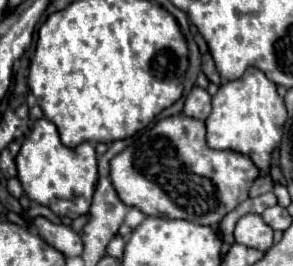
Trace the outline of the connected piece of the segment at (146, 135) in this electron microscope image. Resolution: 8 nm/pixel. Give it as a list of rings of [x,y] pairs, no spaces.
[[[184,113],[172,115],[156,121],[154,127],[142,131],[132,145],[128,145],[122,153],[118,153],[110,161],[110,179],[114,189],[118,189],[118,197],[130,207],[138,207],[146,215],[170,217],[170,219],[186,219],[198,225],[216,227],[226,213],[236,209],[242,201],[248,199],[248,191],[258,177],[258,167],[252,159],[238,151],[216,151],[206,145],[206,127],[202,121],[186,117]]]

